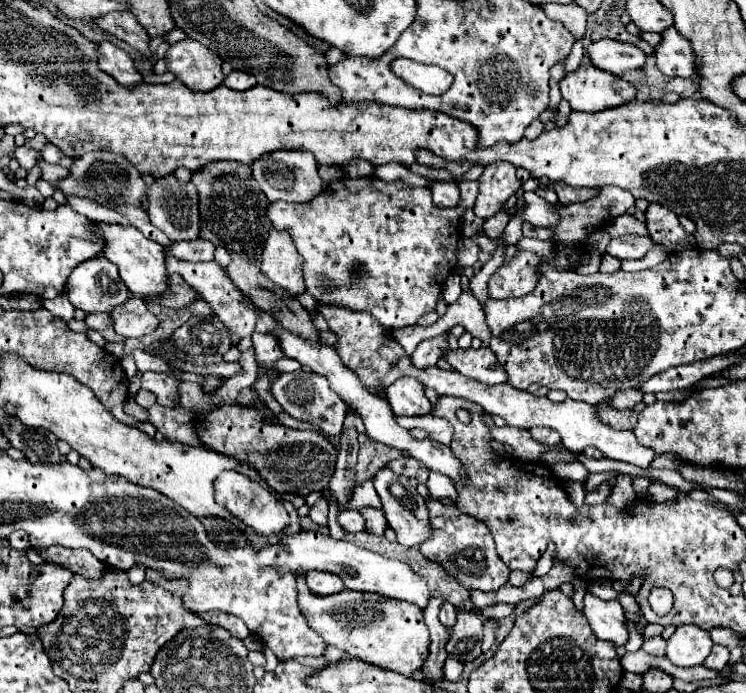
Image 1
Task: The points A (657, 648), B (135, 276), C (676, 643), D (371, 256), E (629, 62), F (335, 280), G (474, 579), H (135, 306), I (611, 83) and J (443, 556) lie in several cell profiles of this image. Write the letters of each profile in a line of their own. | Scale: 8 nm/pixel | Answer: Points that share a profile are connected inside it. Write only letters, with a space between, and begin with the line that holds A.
A
B
C
D F
E
G J
H
I

